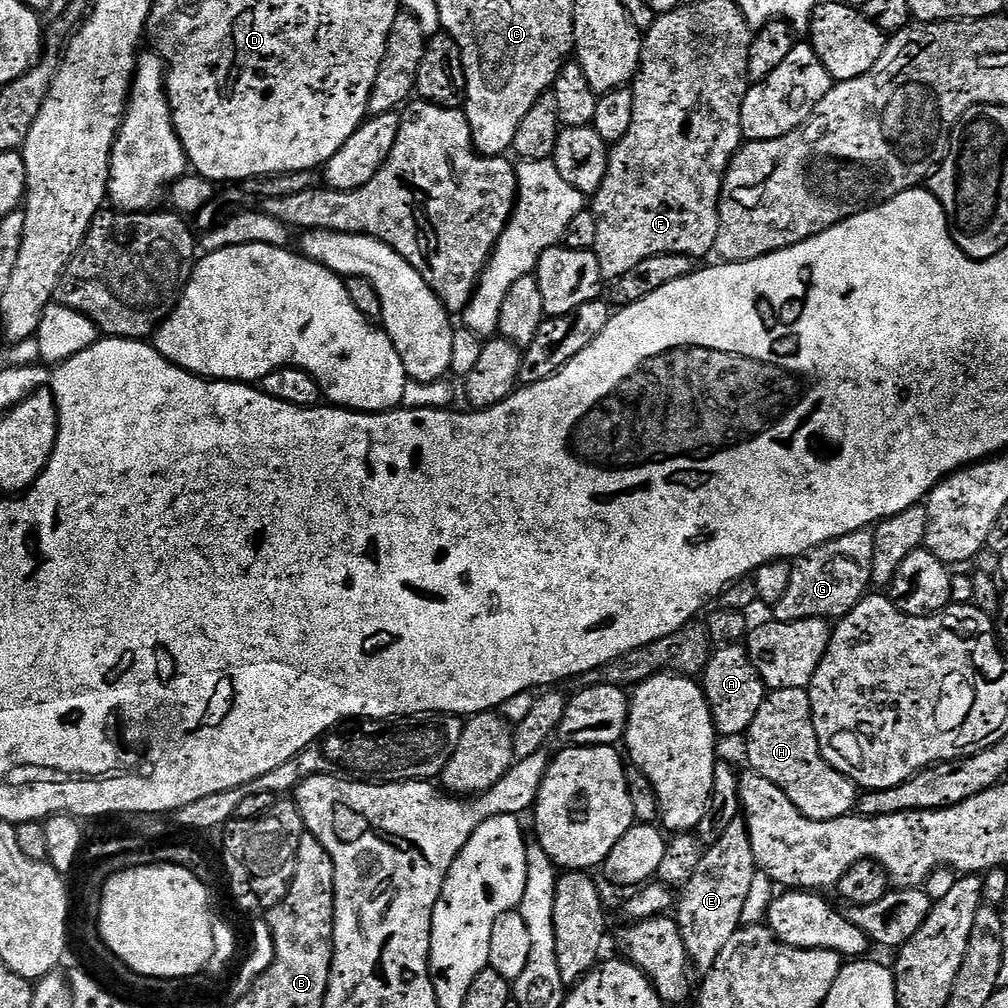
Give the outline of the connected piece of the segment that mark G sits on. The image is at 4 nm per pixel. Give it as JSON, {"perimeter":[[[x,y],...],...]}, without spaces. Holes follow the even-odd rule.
{"perimeter":[[[851,532],[837,540],[826,542],[805,552],[792,564],[790,584],[782,600],[775,604],[774,616],[782,622],[799,620],[835,621],[845,616],[864,599],[872,584],[874,566],[874,538],[872,532]],[[868,588],[868,589],[867,589]]]}

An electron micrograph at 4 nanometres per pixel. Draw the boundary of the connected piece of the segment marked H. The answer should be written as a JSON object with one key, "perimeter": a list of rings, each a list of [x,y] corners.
{"perimeter":[[[788,687],[769,691],[745,732],[744,742],[749,769],[774,782],[804,817],[830,821],[855,811],[860,797],[857,785],[834,770],[821,754],[807,689]]]}

